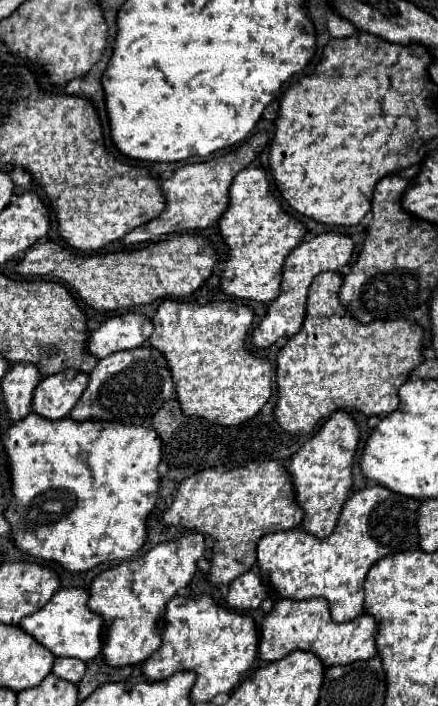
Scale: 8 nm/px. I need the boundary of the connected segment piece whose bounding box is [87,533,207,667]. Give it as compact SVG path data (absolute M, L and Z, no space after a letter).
M191 533L187 537L159 543L143 557L123 561L93 579L87 607L105 621L105 641L101 653L109 667L143 663L155 649L159 649L157 623L165 613L165 605L179 589L189 585L197 571L197 559L201 559L205 551L205 537L201 533Z

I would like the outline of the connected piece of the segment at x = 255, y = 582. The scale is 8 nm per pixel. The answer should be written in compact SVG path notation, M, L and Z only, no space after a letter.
M253 569L243 573L229 585L225 603L231 609L257 609L261 601L265 601L267 593L269 587L261 581L261 575Z

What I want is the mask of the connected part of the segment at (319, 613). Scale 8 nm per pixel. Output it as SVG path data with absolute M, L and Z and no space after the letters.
M279 599L261 621L261 639L257 645L257 653L263 661L277 661L291 651L309 651L315 653L325 667L349 665L377 655L375 631L375 621L367 613L347 623L335 623L329 615L329 605L323 599Z

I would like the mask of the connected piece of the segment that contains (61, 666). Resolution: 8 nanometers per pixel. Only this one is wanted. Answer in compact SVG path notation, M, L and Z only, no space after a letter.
M59 657L55 663L53 663L53 675L65 679L65 681L71 681L71 683L79 683L83 673L85 673L85 663L79 661L79 659L67 659L67 657Z

